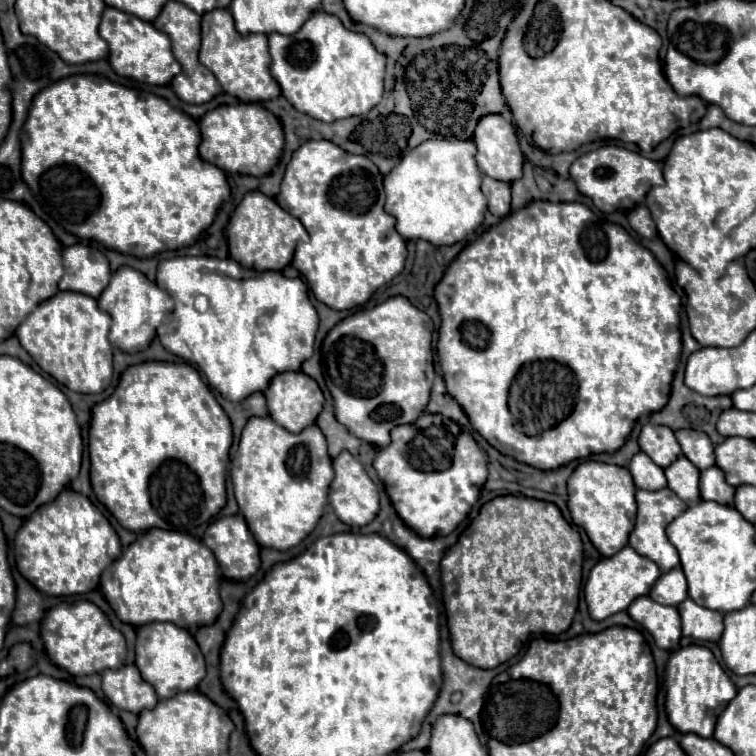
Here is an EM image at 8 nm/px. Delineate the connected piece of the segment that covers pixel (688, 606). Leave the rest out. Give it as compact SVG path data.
M691 598L677 606L683 620L683 634L703 642L719 642L723 632L723 614L695 604Z

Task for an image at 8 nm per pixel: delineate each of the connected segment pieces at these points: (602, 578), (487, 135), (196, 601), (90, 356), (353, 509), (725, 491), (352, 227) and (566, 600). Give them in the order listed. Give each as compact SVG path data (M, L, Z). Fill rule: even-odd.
M625 546L615 556L601 558L593 566L585 582L585 600L589 606L589 616L593 620L605 620L611 614L627 610L635 598L649 594L649 588L653 588L653 580L657 580L657 576L661 576L661 570L657 568L657 564L637 554L631 546Z
M501 114L483 116L475 128L473 142L477 146L477 166L493 180L513 182L521 178L523 152L517 144L515 128Z
M159 528L145 532L103 572L101 592L115 616L131 626L149 622L171 622L185 630L211 626L223 608L213 552L189 534Z
M57 292L53 298L41 302L27 320L17 328L17 338L21 346L33 356L33 360L39 364L39 368L47 374L51 374L59 384L67 386L73 392L79 394L99 394L111 384L113 376L113 348L109 344L109 314L101 312L97 306L97 300L79 292Z
M341 452L333 460L333 470L335 470L335 478L331 482L329 502L331 502L337 518L349 526L369 524L379 512L379 492L377 492L377 486L373 484L373 480L367 476L363 464L357 458L353 458L349 452Z
M717 466L701 472L699 490L703 500L717 500L719 504L731 504L735 494L735 488L725 482L725 474Z
M309 140L293 152L281 182L281 192L275 200L285 212L297 216L309 232L309 242L301 242L295 248L293 266L305 276L313 296L329 308L351 310L365 304L379 286L387 284L403 270L407 258L405 240L397 234L393 216L383 210L383 176L369 158L349 154L329 140Z
M499 496L493 498L483 506L483 514L479 510L479 516L469 524L469 528L459 536L457 544L449 548L445 558L441 560L441 584L443 584L443 604L447 610L447 624L449 624L449 634L451 634L451 646L455 656L465 660L471 666L477 668L497 668L499 664L507 662L513 658L521 646L529 640L531 634L561 634L565 632L573 616L577 612L577 602L579 602L579 586L581 586L581 562L583 562L583 546L579 532L563 518L559 508L551 502L535 500L535 498L525 498L525 496Z

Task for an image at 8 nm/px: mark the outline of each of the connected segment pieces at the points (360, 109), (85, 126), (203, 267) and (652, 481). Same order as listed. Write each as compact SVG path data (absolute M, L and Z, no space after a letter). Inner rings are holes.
M317 10L293 36L269 34L273 58L271 76L279 82L283 96L303 114L335 122L369 112L381 102L387 58L379 54L365 34L347 30L339 18Z
M97 74L67 76L63 80L57 80L57 84L43 88L33 98L33 106L29 110L27 122L25 122L23 132L21 132L21 144L23 144L21 178L31 188L33 196L43 206L43 210L67 232L71 232L79 238L97 240L99 244L105 244L105 248L111 248L111 250L117 250L123 254L131 254L137 258L151 258L159 252L179 250L179 248L195 244L195 240L201 236L201 232L205 232L213 224L219 206L229 196L229 184L227 184L225 172L219 170L217 166L211 166L209 162L201 160L201 156L197 152L199 142L201 142L201 134L199 134L197 122L191 116L187 116L185 112L169 106L169 102L161 96L155 96L151 92L125 88L121 84L113 84L105 76L97 76Z
M183 256L183 258L171 258L171 260L163 260L157 268L157 286L165 292L171 294L173 298L173 311L169 314L169 318L163 322L163 326L159 326L156 330L155 338L160 340L163 348L179 358L183 358L189 364L195 364L203 370L203 374L207 376L211 388L215 388L225 400L229 402L241 402L247 396L251 396L253 392L265 392L265 388L269 386L269 380L273 376L277 376L277 372L299 372L301 364L311 358L313 354L313 342L315 342L315 334L317 334L317 326L319 326L319 318L317 312L309 300L309 290L307 286L301 282L301 278L285 278L281 272L249 272L245 268L241 268L237 262L233 260L219 260L213 256Z
M639 452L633 456L629 472L633 476L635 486L641 490L657 490L657 488L667 486L663 468L659 468L645 452Z

